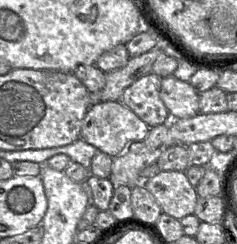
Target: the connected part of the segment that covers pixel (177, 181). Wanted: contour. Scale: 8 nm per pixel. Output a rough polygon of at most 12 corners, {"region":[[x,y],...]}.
{"region":[[184,171],[145,182],[162,213],[194,214],[198,195]]}

